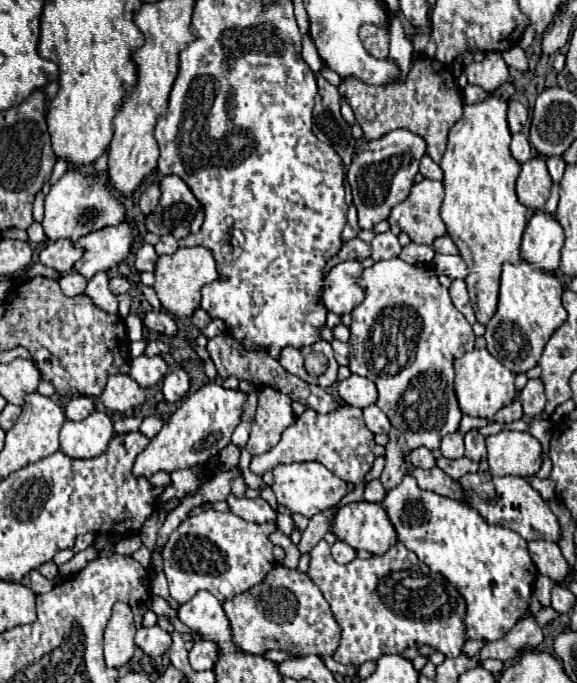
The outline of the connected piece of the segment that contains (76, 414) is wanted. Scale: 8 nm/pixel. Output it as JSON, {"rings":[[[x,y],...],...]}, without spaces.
{"rings":[[[77,395],[69,401],[67,409],[65,409],[65,415],[67,419],[71,421],[83,421],[85,417],[89,417],[91,413],[95,411],[95,403],[91,397],[83,397],[83,395]]]}

